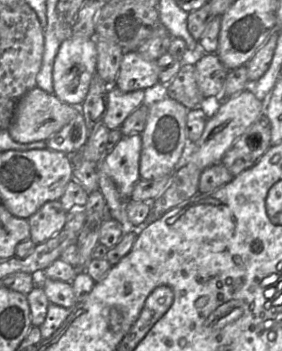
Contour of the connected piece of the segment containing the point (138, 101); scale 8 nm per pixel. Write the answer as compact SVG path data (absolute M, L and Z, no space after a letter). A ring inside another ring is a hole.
M115 85L109 87L106 109L101 123L108 130L119 130L127 117L132 114L138 107L147 104L156 95L155 91L147 93L144 90L137 90L125 93L119 90Z

